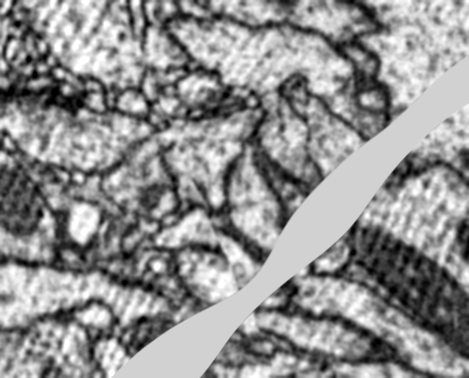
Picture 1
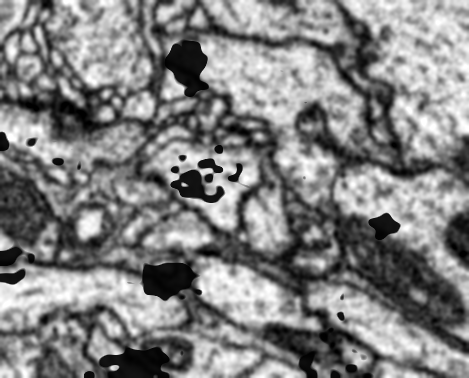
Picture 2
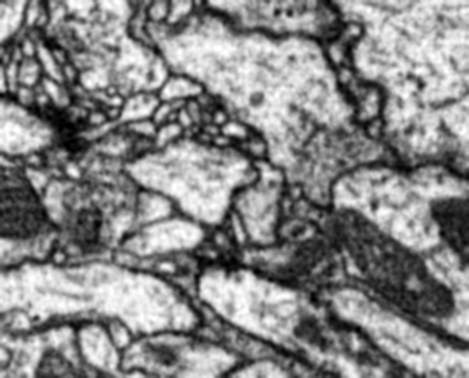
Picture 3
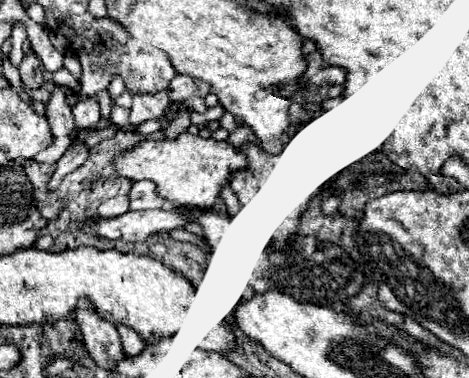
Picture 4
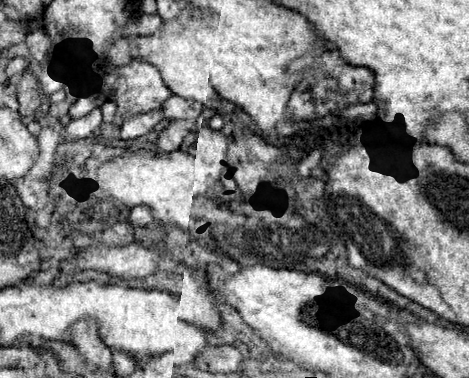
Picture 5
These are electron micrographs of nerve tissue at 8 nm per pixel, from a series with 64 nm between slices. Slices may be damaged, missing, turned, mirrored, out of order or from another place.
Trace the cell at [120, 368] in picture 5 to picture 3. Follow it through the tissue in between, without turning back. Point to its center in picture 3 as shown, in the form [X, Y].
[121, 337]

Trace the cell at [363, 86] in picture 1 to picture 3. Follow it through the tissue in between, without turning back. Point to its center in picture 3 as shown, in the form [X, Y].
[368, 97]

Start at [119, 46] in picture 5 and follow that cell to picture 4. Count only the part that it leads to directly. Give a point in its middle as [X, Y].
[99, 9]

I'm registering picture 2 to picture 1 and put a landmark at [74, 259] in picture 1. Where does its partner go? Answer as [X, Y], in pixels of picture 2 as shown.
[78, 260]

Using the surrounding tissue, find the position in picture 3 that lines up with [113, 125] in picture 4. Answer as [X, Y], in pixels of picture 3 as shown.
[104, 124]

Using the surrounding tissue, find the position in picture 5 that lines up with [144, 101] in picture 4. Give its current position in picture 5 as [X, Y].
[135, 118]

